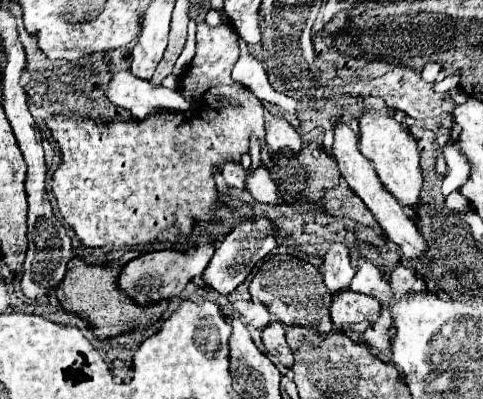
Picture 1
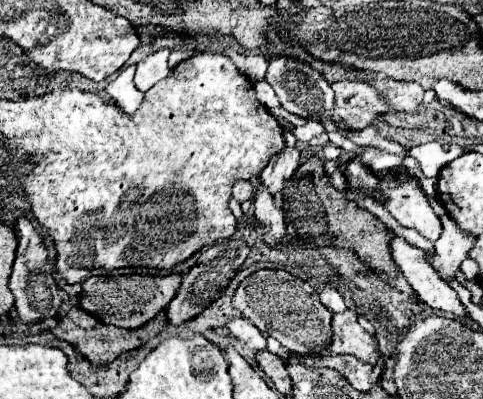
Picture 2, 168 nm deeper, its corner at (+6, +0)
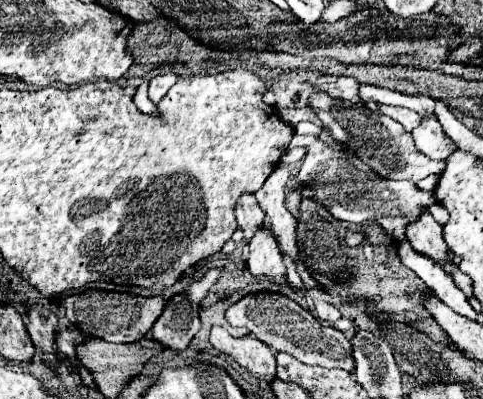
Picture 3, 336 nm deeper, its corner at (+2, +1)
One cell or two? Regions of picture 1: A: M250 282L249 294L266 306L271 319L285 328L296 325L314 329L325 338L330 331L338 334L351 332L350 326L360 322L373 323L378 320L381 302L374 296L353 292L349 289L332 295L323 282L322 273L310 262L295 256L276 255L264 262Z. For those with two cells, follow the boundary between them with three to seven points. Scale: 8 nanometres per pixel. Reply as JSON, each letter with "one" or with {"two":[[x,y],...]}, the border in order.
{"A":{"two":[[334,295],[329,307],[333,330]]}}

